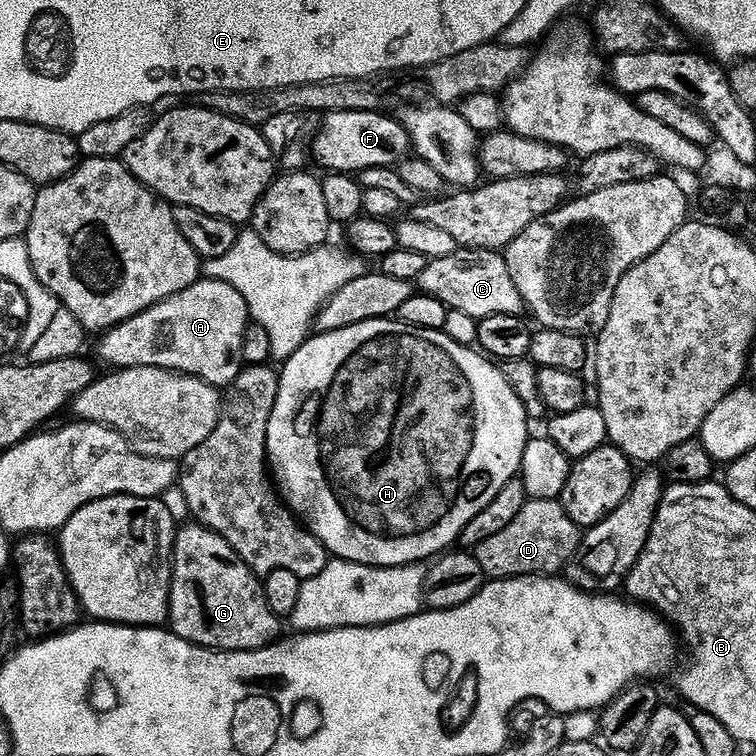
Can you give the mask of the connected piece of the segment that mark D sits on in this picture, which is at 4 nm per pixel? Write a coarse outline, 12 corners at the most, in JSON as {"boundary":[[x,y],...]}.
{"boundary":[[528,499],[474,550],[485,577],[556,576],[582,530],[559,499]]}

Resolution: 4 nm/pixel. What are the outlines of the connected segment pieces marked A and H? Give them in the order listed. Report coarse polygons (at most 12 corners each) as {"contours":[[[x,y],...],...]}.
{"contours":[[[221,280],[109,328],[113,369],[165,368],[231,386],[246,298]],[[443,330],[283,361],[267,463],[337,560],[447,553],[530,417]]]}

